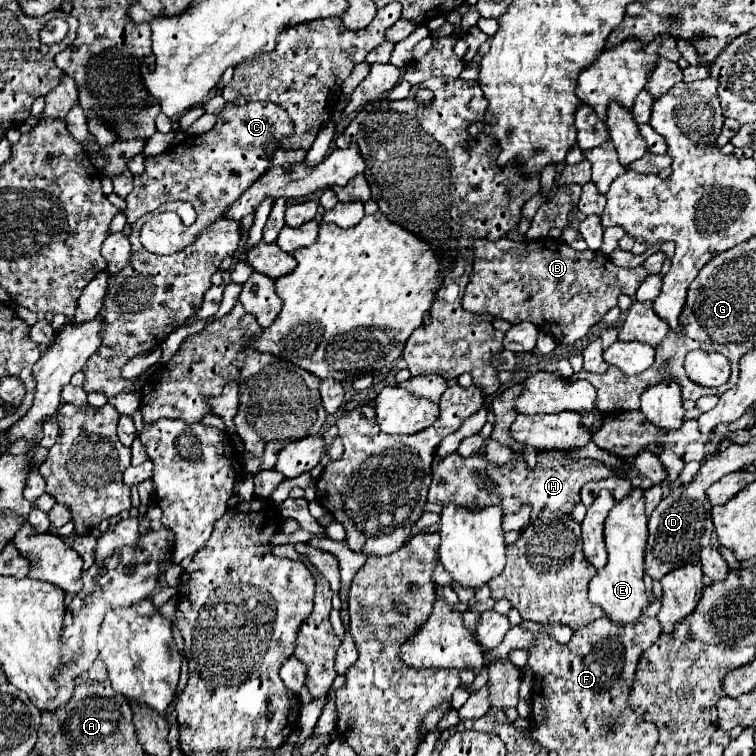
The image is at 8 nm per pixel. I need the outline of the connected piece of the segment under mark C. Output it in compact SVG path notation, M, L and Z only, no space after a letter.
M227 102L217 114L217 124L213 130L199 136L185 136L165 152L145 160L143 174L135 176L135 186L125 198L127 206L123 214L127 216L127 224L135 224L141 216L159 208L159 204L171 200L191 202L197 210L197 220L191 226L183 226L183 236L175 236L175 242L171 242L163 254L175 254L187 248L203 228L223 218L223 210L265 174L279 140L289 134L291 120L287 120L287 114L277 104Z

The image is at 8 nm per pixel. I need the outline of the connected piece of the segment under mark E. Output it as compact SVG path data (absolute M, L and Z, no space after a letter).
M633 488L621 502L613 506L605 520L605 544L609 562L607 568L601 568L595 578L589 582L589 600L599 604L603 612L617 624L637 622L641 610L649 606L645 586L643 586L643 560L647 544L647 514L643 502L643 490Z

